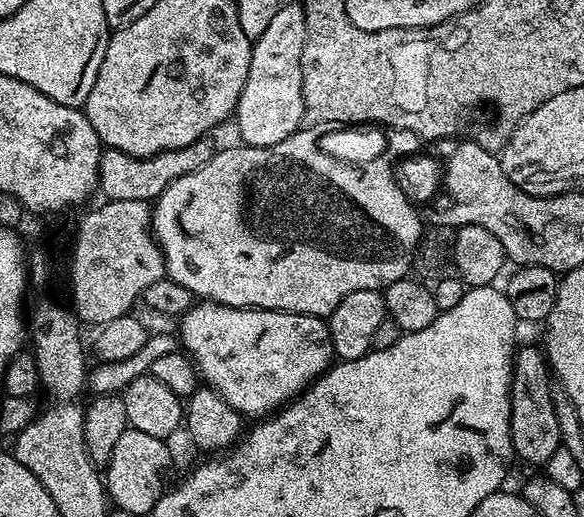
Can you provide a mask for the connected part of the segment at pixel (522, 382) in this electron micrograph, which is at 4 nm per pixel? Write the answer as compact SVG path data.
M520 347L511 367L511 446L516 457L527 464L546 465L549 454L560 447L556 411L550 386L553 374L547 357L535 348Z

